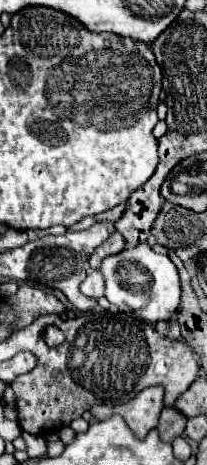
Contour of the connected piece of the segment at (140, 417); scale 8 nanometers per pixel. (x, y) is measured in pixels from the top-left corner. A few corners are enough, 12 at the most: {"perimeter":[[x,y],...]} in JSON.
{"perimeter":[[152,386],[120,406],[92,406],[96,420],[118,414],[138,440],[156,428],[164,388]]}

